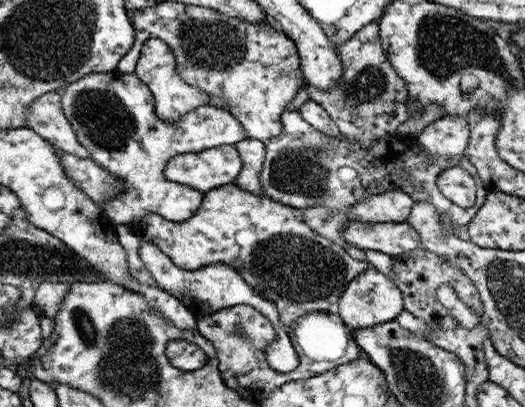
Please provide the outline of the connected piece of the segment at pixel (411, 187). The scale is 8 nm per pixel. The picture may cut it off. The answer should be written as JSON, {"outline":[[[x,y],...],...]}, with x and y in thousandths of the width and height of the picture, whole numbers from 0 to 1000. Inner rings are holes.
{"outline":[[[568,273],[543,275],[535,295],[535,329],[503,344],[509,388],[503,391],[501,428],[495,432],[501,482],[533,501],[573,516],[611,506],[653,518],[684,499],[684,491],[699,489],[699,482],[758,469],[783,482],[787,494],[825,501],[838,528],[855,528],[859,548],[886,555],[899,545],[931,477],[909,415],[884,378],[853,391],[830,386],[808,371],[794,337],[739,327],[709,361],[695,364],[674,351],[661,332],[636,337],[611,324],[581,300]],[[867,405],[878,405],[905,445],[907,496],[897,511],[880,511],[855,494],[832,459],[836,428]]]}

